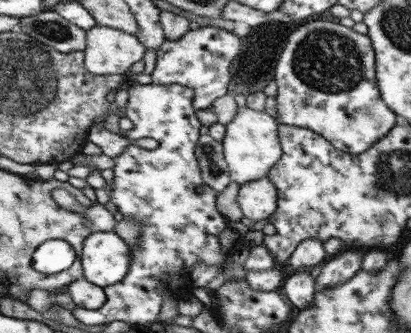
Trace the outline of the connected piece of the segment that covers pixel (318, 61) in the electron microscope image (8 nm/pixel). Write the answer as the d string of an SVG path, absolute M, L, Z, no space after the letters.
M326 21L300 25L288 35L282 53L278 55L273 80L276 84L275 119L278 123L313 131L342 153L356 155L366 151L394 125L395 113L382 101L377 88L372 43L366 34L357 33L352 28Z

